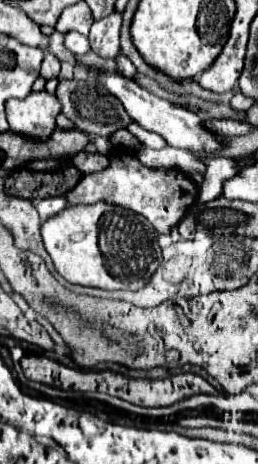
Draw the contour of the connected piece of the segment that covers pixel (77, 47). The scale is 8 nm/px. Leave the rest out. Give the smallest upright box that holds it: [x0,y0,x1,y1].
[66,32,90,54]

